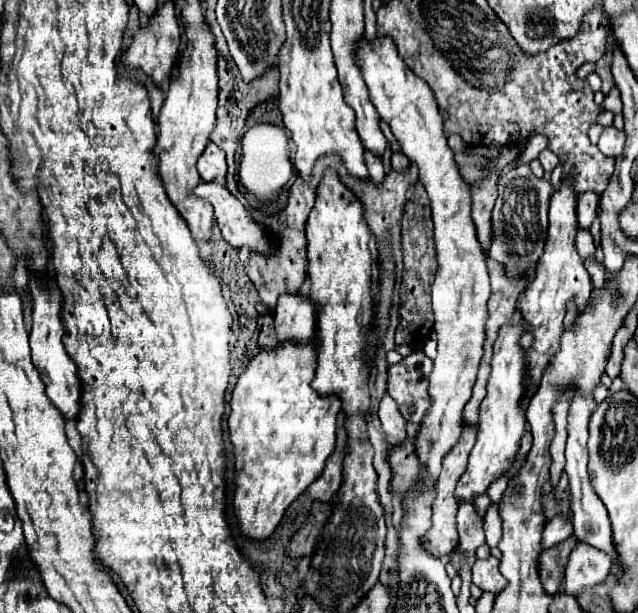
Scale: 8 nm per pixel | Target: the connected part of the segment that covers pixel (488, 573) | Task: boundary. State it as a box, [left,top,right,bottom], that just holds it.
[472,555,506,595]

